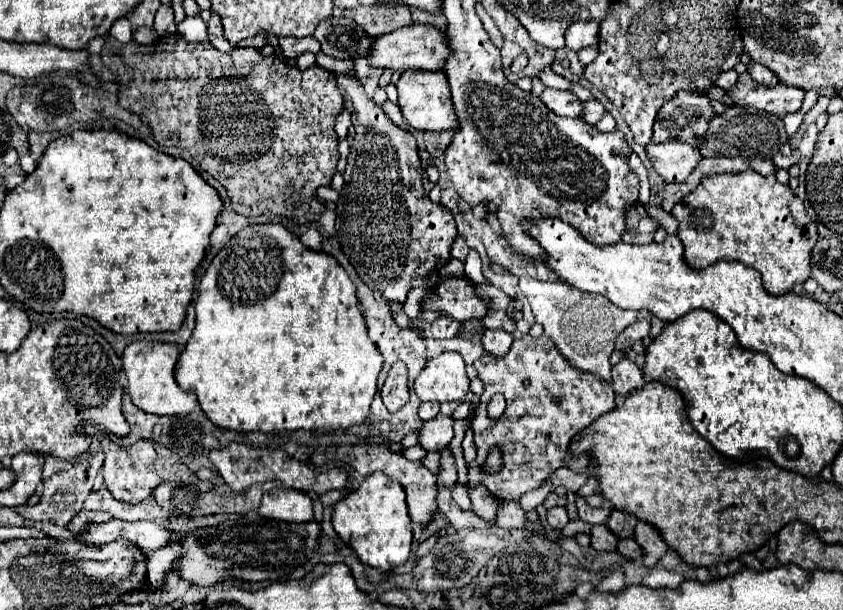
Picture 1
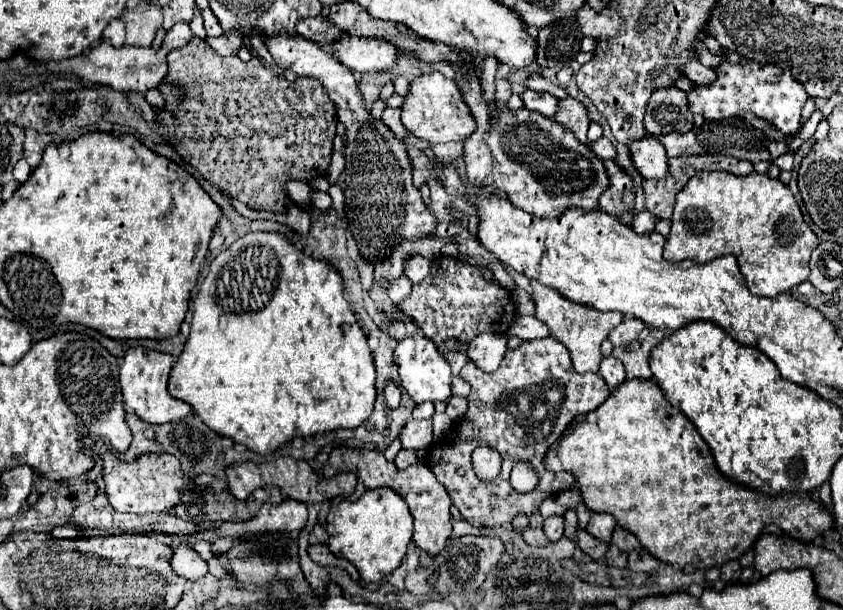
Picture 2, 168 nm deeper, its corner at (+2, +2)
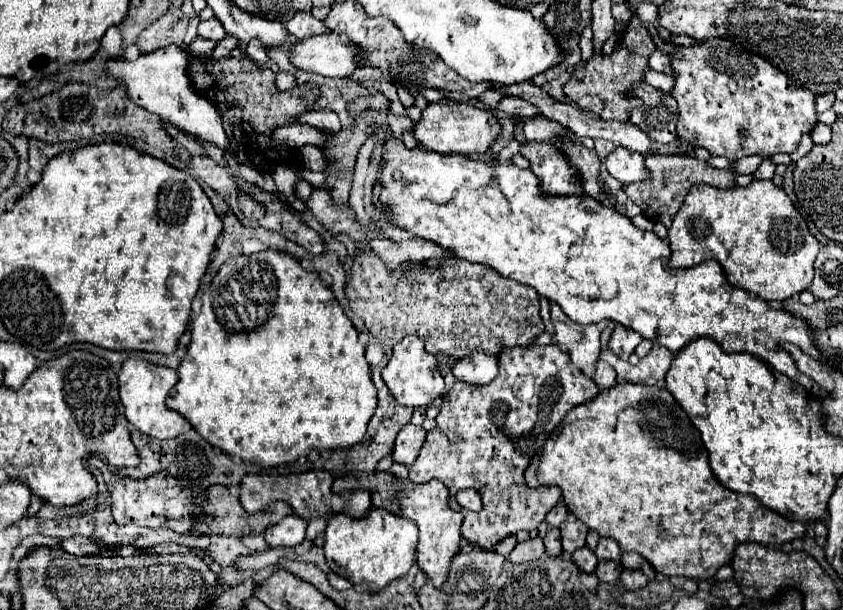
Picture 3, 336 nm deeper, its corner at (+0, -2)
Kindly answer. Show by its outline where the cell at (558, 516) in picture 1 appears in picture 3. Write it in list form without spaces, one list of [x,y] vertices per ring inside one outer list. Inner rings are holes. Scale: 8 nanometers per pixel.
[[[549,528],[545,538],[543,538],[543,544],[545,544],[545,552],[549,556],[557,556],[563,552],[561,548],[561,536],[559,536],[559,528]]]

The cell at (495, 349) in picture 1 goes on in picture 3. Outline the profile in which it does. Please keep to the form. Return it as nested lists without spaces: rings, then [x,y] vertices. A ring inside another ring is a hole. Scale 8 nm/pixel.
[[[473,352],[471,356],[459,360],[451,372],[457,380],[467,382],[471,386],[487,386],[491,380],[495,380],[499,368],[497,356],[485,354],[485,352]]]

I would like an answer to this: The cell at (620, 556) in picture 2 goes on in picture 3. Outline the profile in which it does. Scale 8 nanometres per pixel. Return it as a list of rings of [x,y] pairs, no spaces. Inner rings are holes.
[[[599,562],[597,570],[595,570],[595,576],[601,580],[601,582],[617,582],[619,580],[619,574],[623,572],[623,566],[619,562]]]

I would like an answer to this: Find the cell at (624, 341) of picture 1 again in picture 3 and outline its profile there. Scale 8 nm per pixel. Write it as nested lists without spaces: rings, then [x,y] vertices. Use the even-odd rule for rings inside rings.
[[[617,324],[617,326],[613,328],[611,340],[609,340],[609,348],[613,350],[615,356],[619,356],[621,360],[627,360],[627,358],[635,352],[635,348],[637,348],[637,344],[639,344],[641,340],[643,340],[643,338],[639,338],[637,332],[633,332],[633,330]]]

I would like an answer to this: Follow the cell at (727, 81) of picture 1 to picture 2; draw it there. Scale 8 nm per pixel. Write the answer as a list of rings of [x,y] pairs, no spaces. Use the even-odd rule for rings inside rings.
[[[691,62],[691,64],[687,64],[687,74],[685,76],[689,80],[693,80],[695,84],[707,84],[707,82],[713,82],[715,70],[709,68],[709,66],[703,66],[701,62]]]

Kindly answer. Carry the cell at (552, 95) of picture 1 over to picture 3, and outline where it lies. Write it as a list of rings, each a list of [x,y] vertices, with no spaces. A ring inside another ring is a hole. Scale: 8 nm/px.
[[[501,98],[497,108],[507,116],[525,116],[525,118],[537,116],[537,108],[521,98]]]

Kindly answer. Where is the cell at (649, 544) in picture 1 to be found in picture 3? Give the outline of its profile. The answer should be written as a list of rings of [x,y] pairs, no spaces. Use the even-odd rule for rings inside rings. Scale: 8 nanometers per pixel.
[[[623,570],[621,584],[625,590],[641,590],[647,584],[647,578],[639,570]]]

